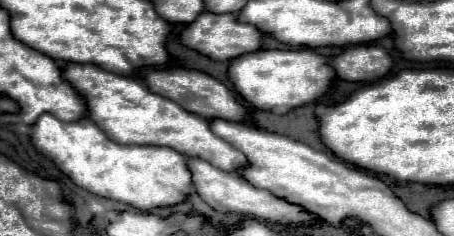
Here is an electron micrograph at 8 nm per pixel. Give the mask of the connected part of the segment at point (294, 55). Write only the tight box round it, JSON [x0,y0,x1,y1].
[227,50,335,114]

